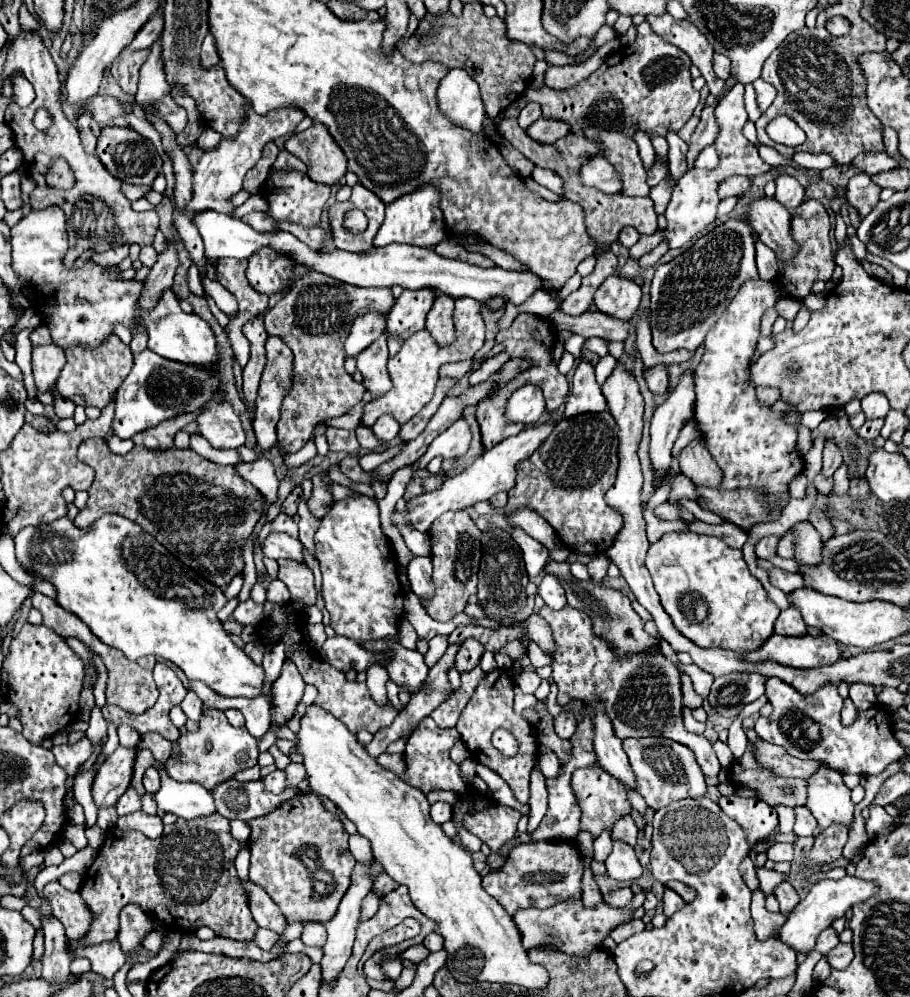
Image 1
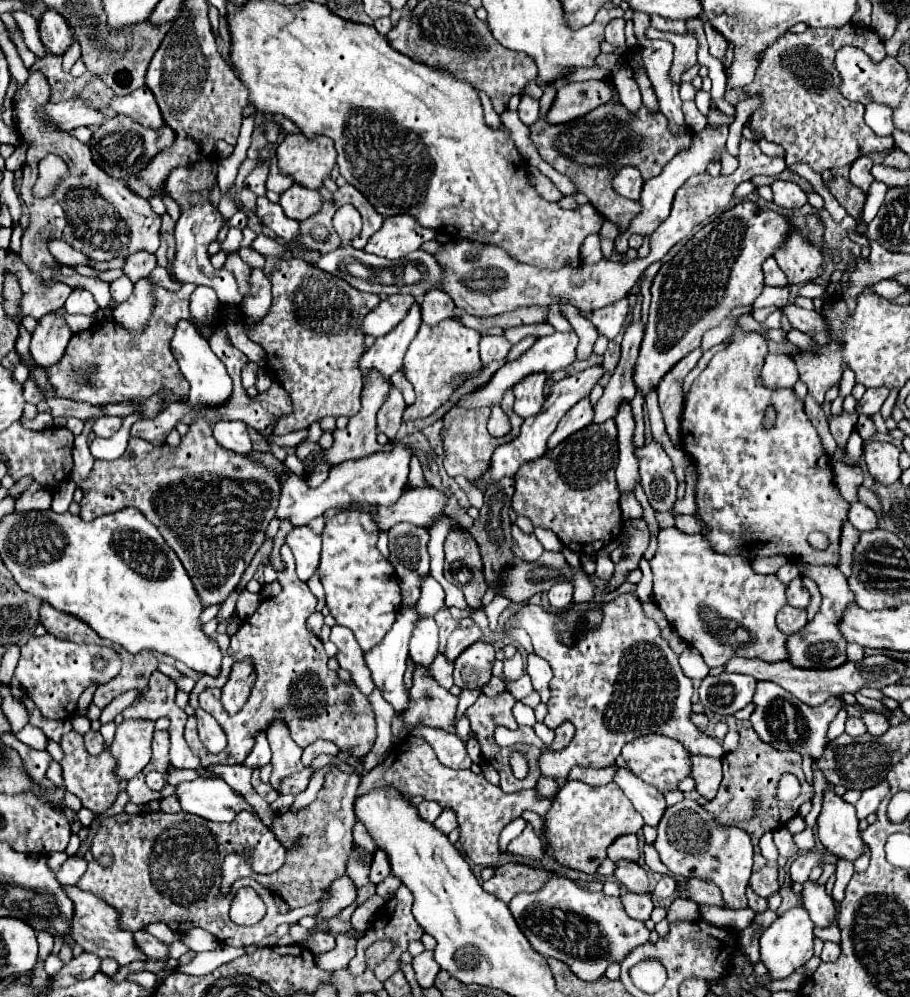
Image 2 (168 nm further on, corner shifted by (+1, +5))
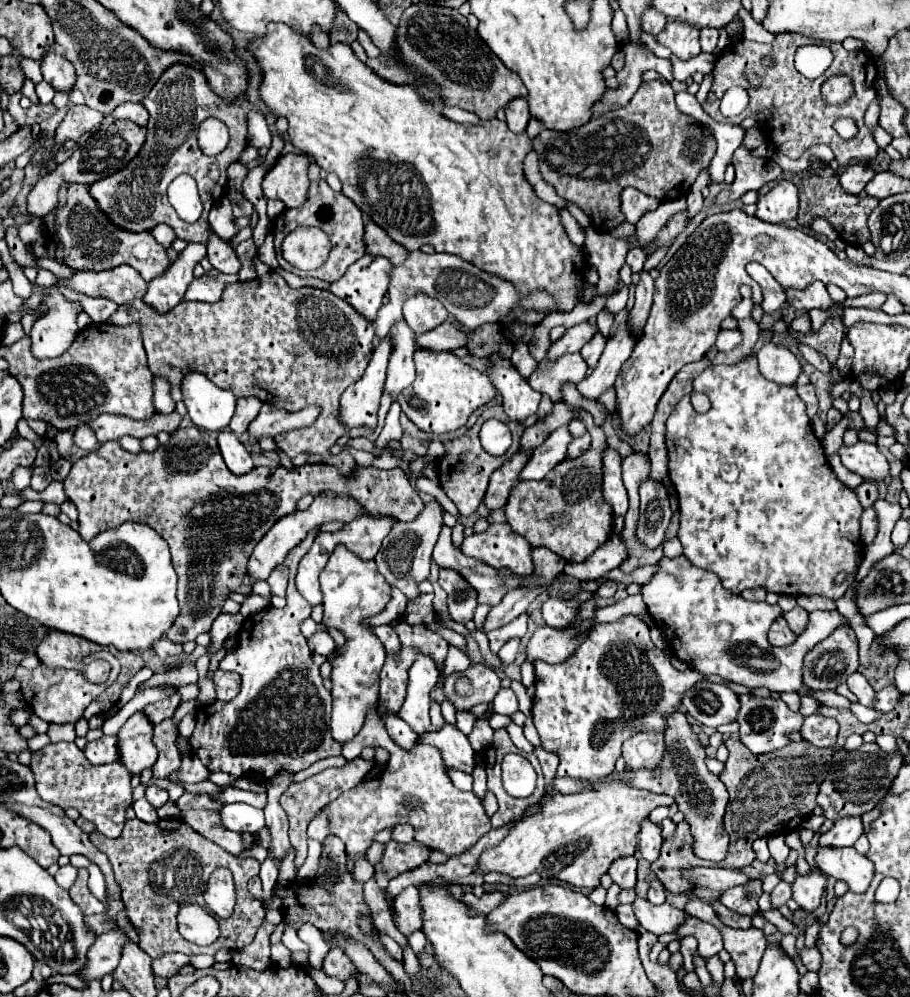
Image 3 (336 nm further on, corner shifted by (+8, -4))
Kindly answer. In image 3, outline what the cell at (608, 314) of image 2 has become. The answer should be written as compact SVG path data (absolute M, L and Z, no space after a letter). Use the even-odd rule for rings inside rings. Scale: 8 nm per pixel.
M597 332L597 334L581 348L581 356L585 358L587 366L595 368L595 364L597 364L597 360L599 360L601 352L603 352L603 348L605 348L605 344L607 344L607 338L605 338L601 332Z

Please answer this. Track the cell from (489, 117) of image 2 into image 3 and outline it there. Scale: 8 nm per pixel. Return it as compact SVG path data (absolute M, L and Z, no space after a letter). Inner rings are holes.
M443 106L443 116L447 116L449 120L453 120L454 122L461 122L461 124L467 122L471 122L471 124L479 124L479 122L481 122L479 116L475 116L473 112L469 112L469 110L464 110L459 107Z

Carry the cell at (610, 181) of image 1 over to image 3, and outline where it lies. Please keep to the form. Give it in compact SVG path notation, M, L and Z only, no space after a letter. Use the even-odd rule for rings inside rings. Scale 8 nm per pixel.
M625 188L621 192L621 212L625 214L625 220L635 224L645 212L655 210L659 206L659 200L639 192L637 188Z

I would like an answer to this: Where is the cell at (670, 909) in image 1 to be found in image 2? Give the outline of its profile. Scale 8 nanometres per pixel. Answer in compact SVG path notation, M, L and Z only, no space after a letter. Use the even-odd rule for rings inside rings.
M664 875L660 879L660 883L654 887L654 895L656 897L670 897L674 893L676 893L676 881L672 877L668 877L668 875Z

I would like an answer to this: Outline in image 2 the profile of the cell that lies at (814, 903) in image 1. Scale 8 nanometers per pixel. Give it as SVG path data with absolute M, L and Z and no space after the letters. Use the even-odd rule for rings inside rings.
M794 907L778 917L760 937L760 961L766 965L772 981L782 981L812 957L814 923L804 907Z

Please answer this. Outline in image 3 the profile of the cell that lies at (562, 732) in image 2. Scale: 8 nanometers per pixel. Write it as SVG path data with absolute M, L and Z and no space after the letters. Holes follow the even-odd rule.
M539 746L539 748L535 748L533 750L533 754L539 758L539 762L541 762L541 768L543 768L543 776L545 776L545 786L549 788L551 786L551 782L553 782L553 778L555 778L555 768L557 768L557 764L559 764L559 758L557 758L557 752L545 752L545 748L543 746Z

